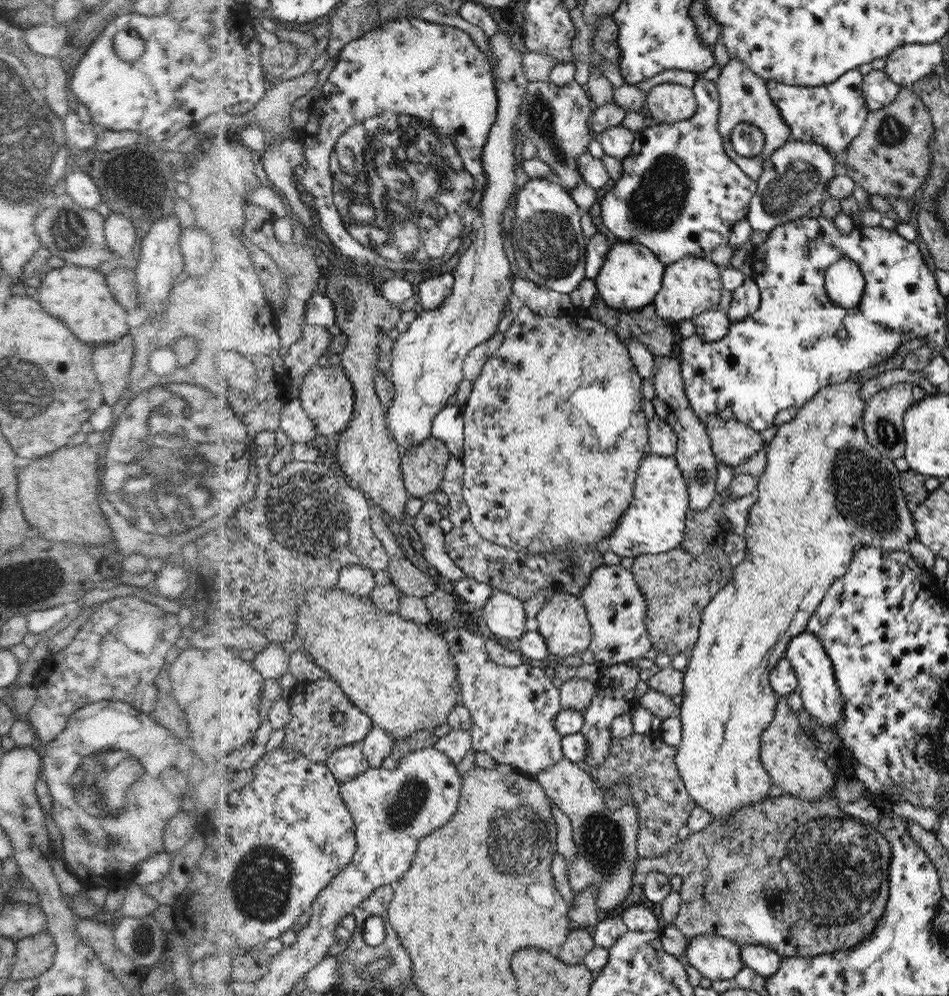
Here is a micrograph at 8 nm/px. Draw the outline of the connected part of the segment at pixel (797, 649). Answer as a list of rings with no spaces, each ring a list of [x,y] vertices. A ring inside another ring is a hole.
[[[807,631],[792,638],[785,657],[791,662],[799,680],[800,696],[804,709],[818,726],[824,726],[820,730],[836,733],[836,726],[840,720],[844,720],[844,701],[840,695],[840,686],[836,682],[834,663],[820,638]]]

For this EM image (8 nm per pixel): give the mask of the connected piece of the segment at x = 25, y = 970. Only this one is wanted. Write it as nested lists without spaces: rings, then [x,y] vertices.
[[[48,930],[16,941],[16,958],[10,978],[36,978],[50,968],[57,953],[54,937]]]

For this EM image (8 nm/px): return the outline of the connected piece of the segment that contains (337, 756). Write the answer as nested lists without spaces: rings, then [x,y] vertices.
[[[361,744],[336,750],[326,764],[343,783],[349,783],[372,769],[371,760],[368,759]]]

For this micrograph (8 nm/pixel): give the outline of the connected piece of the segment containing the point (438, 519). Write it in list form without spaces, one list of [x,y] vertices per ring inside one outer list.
[[[430,499],[425,500],[422,510],[416,516],[415,528],[420,534],[425,547],[425,557],[442,575],[447,585],[458,580],[464,580],[464,567],[452,558],[448,552],[447,536],[442,528],[442,507]]]

